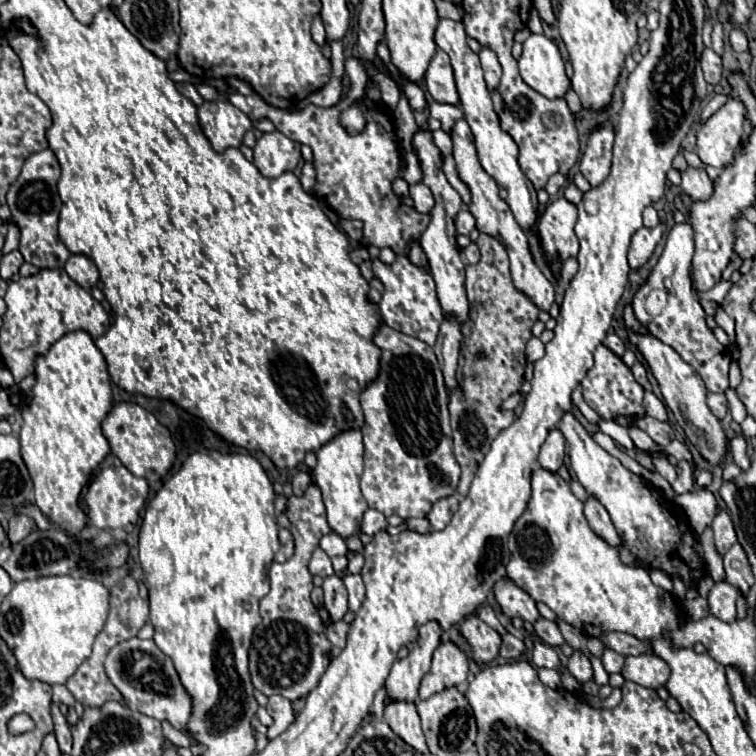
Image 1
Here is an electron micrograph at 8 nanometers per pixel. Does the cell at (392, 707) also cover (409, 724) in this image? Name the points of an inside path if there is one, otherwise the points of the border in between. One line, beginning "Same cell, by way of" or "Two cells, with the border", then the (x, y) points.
Same cell, by way of (401, 709), (410, 718)

